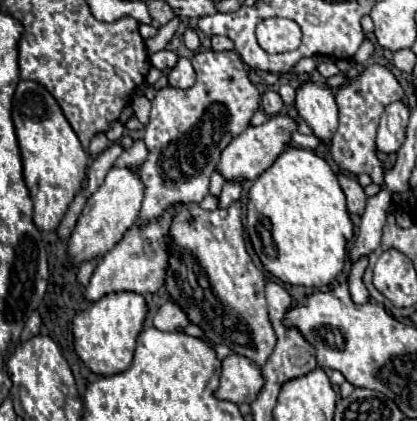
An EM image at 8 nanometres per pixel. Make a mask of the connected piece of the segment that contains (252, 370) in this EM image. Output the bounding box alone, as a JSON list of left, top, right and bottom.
[214,355,264,405]

